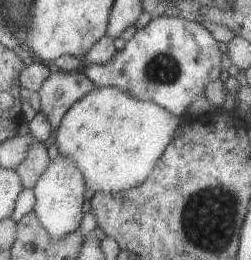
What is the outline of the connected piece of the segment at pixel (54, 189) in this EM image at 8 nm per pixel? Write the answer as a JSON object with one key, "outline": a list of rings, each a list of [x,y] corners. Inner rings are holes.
{"outline":[[[58,154],[54,160],[50,160],[48,168],[42,172],[42,175],[36,180],[34,186],[36,204],[34,214],[38,216],[40,224],[50,232],[52,238],[63,238],[66,234],[71,234],[79,229],[84,217],[84,201],[86,198],[86,184],[84,176],[74,164],[74,160]]]}

